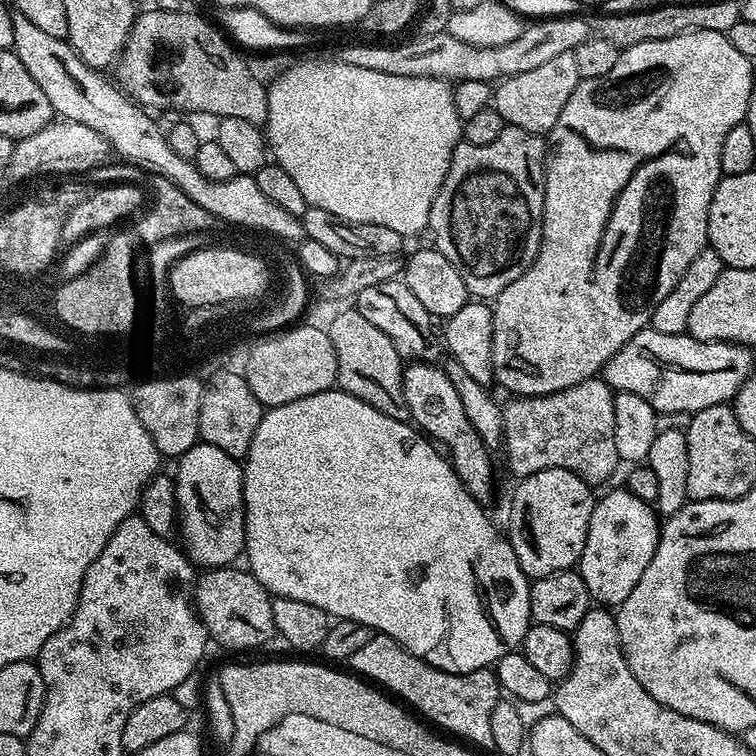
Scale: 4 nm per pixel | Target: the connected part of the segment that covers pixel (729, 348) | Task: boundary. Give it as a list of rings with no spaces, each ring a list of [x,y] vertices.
[[[651,326],[644,328],[630,342],[626,342],[609,360],[602,369],[602,379],[606,381],[613,393],[625,392],[638,394],[638,398],[646,398],[650,406],[658,414],[664,412],[685,412],[691,414],[698,410],[706,410],[706,406],[729,403],[746,382],[746,378],[754,370],[752,364],[751,347],[742,344],[710,344],[695,340],[687,334],[662,334]]]

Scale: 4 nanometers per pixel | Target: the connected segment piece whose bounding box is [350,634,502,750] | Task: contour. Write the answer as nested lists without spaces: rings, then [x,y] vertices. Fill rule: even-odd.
[[[379,634],[372,635],[370,642],[351,656],[350,668],[355,675],[399,698],[429,725],[469,745],[481,744],[486,750],[492,748],[494,738],[490,735],[490,714],[502,698],[502,689],[492,668],[450,674],[430,666],[420,656],[410,654],[394,638]]]

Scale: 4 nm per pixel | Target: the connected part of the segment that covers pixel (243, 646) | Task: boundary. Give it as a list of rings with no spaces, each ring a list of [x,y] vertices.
[[[229,566],[205,571],[203,575],[200,581],[195,581],[194,607],[213,645],[221,644],[232,652],[244,652],[276,636],[273,597],[253,578],[251,572],[240,566]]]

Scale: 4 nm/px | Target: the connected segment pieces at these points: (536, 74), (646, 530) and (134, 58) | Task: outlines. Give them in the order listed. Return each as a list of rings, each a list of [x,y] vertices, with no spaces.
[[[575,52],[557,54],[550,58],[550,62],[535,70],[526,70],[526,74],[505,76],[499,81],[494,88],[494,107],[507,127],[547,134],[551,132],[554,122],[558,122],[562,106],[570,102],[570,94],[574,94],[581,79]]]
[[[620,486],[593,503],[578,571],[586,582],[589,597],[597,605],[619,606],[630,590],[638,586],[642,570],[646,570],[646,566],[650,566],[650,558],[654,558],[661,527],[655,507],[628,491],[627,487]]]
[[[168,8],[141,11],[132,23],[128,41],[125,42],[124,49],[120,51],[114,65],[117,76],[115,79],[119,87],[130,94],[137,104],[148,110],[173,108],[174,111],[180,112],[176,114],[205,112],[213,118],[246,118],[246,122],[267,125],[268,90],[265,81],[260,81],[252,73],[251,66],[239,56],[240,52],[230,43],[229,37],[216,24],[215,26],[196,12],[171,12]]]

